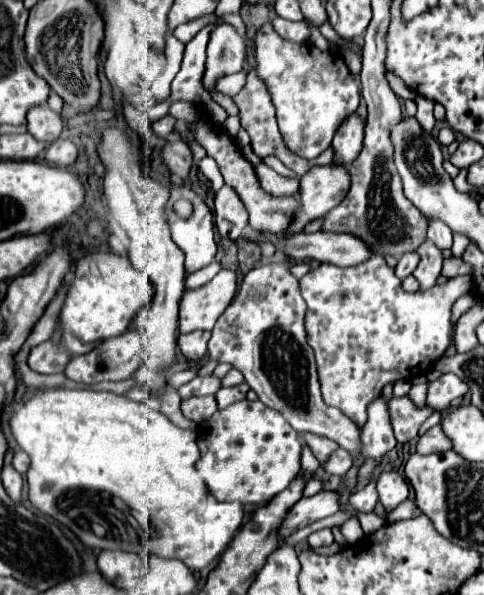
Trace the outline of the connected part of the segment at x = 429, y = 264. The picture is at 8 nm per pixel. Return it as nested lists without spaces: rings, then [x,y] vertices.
[[[429,239],[423,245],[419,245],[417,251],[421,255],[421,261],[419,261],[419,267],[413,271],[413,275],[419,281],[419,291],[427,291],[437,285],[443,257],[441,257],[441,251]]]

